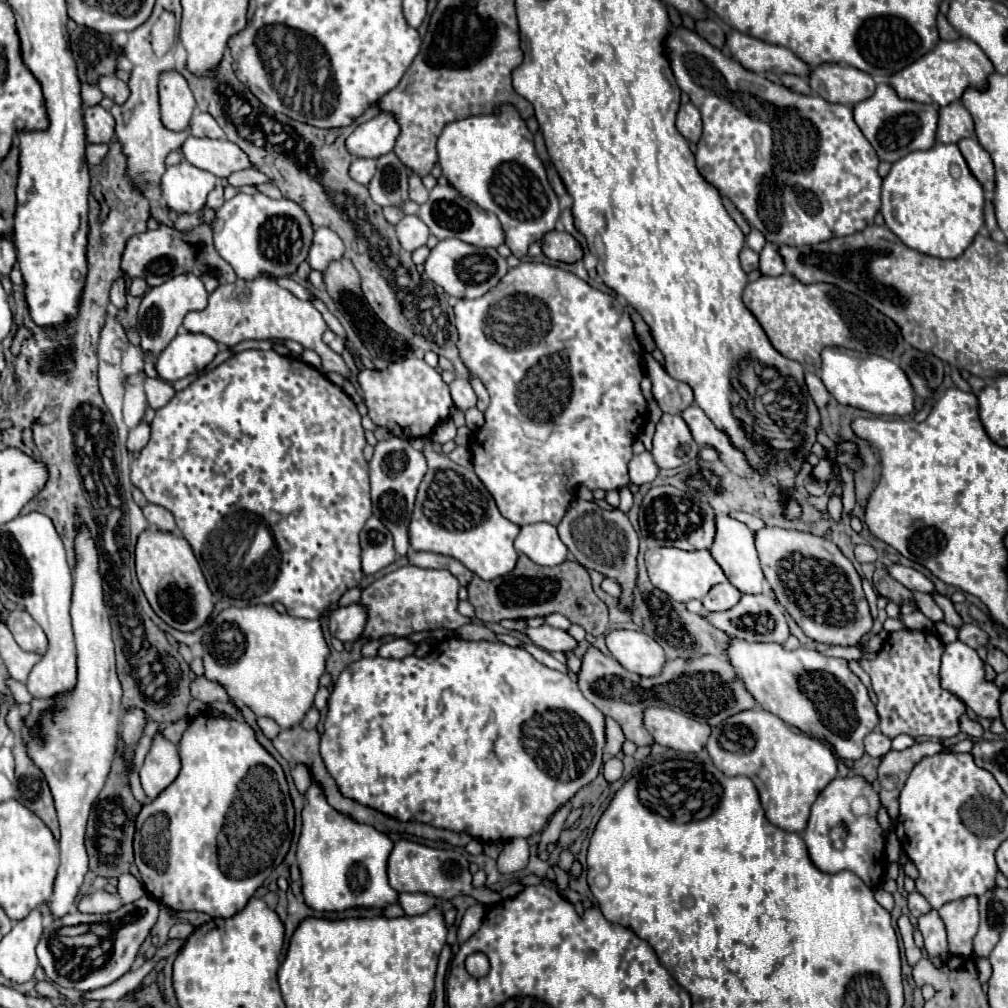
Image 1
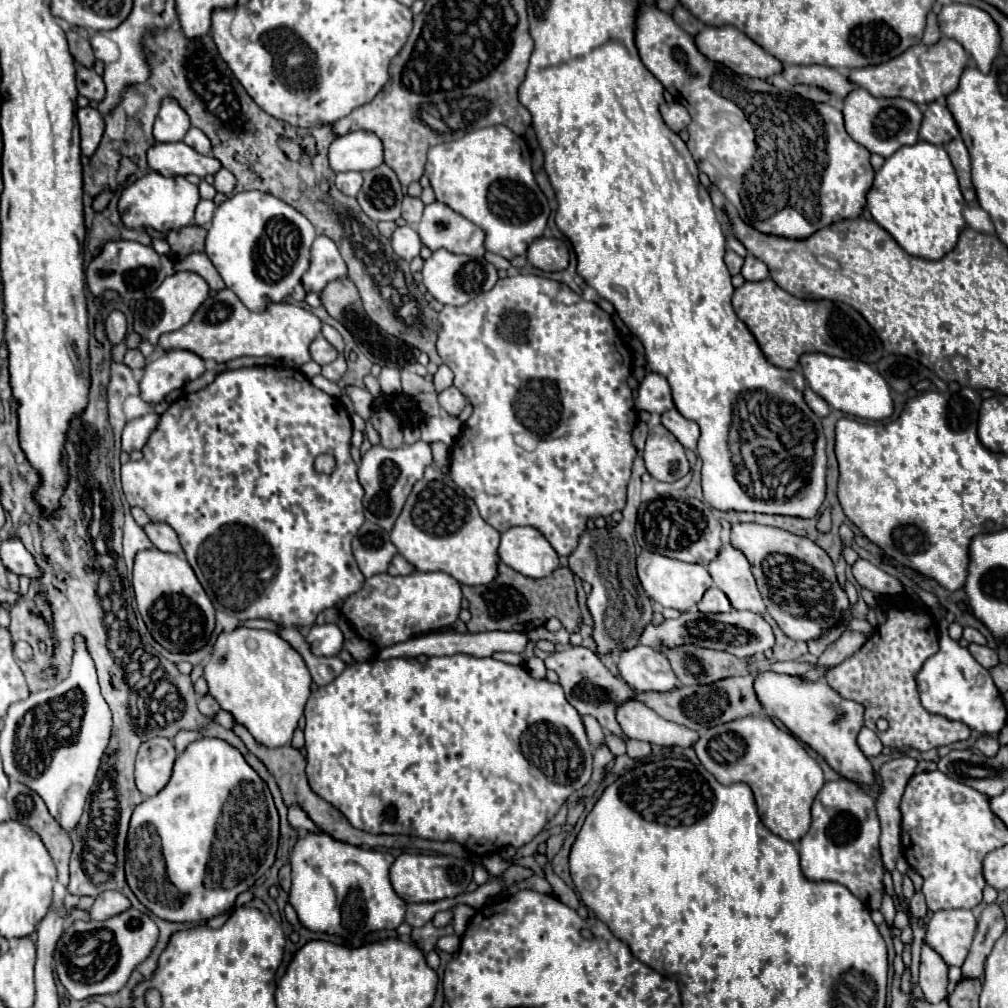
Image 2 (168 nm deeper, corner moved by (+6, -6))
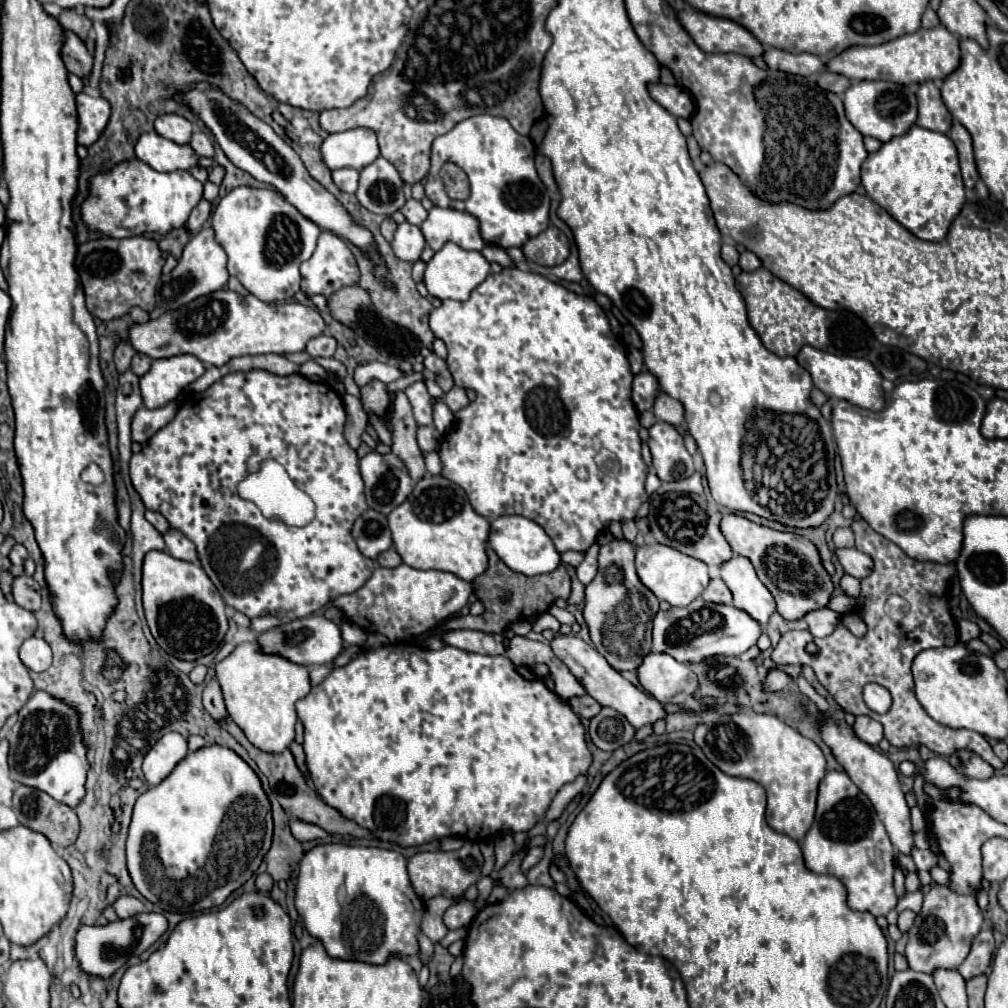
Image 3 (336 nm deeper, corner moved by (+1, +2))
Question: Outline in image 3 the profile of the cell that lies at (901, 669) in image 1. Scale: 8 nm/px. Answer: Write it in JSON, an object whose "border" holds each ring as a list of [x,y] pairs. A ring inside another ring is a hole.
{"border":[[[855,520],[851,528],[855,532],[855,548],[873,558],[873,570],[861,580],[861,594],[857,596],[855,608],[855,614],[859,614],[867,626],[865,638],[855,638],[843,622],[839,622],[825,638],[813,638],[809,630],[791,630],[781,636],[779,644],[773,648],[771,660],[781,668],[789,664],[813,668],[817,680],[847,714],[865,714],[881,722],[885,738],[891,746],[907,748],[923,744],[941,756],[951,756],[951,752],[957,750],[971,750],[987,760],[987,764],[991,764],[995,770],[1001,770],[1005,762],[993,754],[985,736],[973,730],[953,730],[935,722],[915,698],[915,684],[911,676],[913,658],[921,650],[955,646],[959,642],[957,622],[951,616],[947,598],[949,580],[955,576],[955,564],[913,560],[899,546],[877,534],[865,520]],[[807,642],[815,642],[821,648],[821,654],[809,656],[805,652]],[[869,682],[881,684],[889,690],[893,698],[889,712],[875,714],[865,706],[861,692]]]}

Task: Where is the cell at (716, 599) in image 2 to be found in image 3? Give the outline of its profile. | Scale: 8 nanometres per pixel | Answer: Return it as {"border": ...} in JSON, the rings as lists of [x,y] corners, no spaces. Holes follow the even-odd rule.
{"border":[[[715,578],[705,588],[703,600],[715,602],[715,604],[731,604],[731,592],[729,592],[729,588],[725,586],[725,582],[721,578]]]}

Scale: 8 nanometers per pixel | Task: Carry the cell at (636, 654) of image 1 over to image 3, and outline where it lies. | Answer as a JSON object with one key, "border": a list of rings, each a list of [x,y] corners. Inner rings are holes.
{"border":[[[651,652],[637,668],[641,686],[657,698],[661,704],[683,704],[687,696],[693,696],[699,688],[697,676],[687,664],[677,662],[669,654]]]}

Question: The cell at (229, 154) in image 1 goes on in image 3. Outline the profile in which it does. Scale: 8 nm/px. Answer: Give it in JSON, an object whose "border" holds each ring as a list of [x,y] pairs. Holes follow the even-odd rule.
{"border":[[[157,132],[139,136],[135,144],[135,156],[157,172],[189,170],[197,164],[197,156],[189,144],[175,144]]]}

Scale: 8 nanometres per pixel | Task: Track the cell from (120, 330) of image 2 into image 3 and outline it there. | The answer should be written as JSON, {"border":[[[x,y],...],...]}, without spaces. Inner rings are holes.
{"border":[[[121,342],[117,346],[117,350],[115,350],[115,366],[117,366],[119,374],[123,374],[125,370],[129,370],[133,354],[135,354],[135,350],[133,350],[133,346],[129,342]]]}

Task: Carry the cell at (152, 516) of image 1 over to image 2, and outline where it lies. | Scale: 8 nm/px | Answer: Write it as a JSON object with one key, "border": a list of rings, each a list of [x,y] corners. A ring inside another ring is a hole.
{"border":[[[148,522],[142,526],[152,544],[162,550],[162,552],[172,552],[172,554],[182,554],[182,546],[178,542],[176,532],[164,524],[164,522]]]}

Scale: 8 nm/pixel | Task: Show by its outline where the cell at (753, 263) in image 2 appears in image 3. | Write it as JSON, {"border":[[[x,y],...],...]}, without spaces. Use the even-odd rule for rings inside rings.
{"border":[[[745,250],[745,252],[741,252],[739,266],[741,266],[741,270],[743,270],[743,272],[753,272],[753,270],[757,270],[757,268],[761,266],[761,262],[759,262],[759,258],[757,258],[753,252]]]}

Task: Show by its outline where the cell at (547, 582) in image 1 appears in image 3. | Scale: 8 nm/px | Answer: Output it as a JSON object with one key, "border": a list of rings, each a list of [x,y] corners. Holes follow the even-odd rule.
{"border":[[[487,548],[485,552],[489,556],[489,566],[487,566],[487,570],[481,576],[477,576],[473,580],[473,592],[485,604],[485,614],[481,614],[481,616],[455,616],[455,618],[449,618],[441,626],[437,626],[433,630],[433,634],[445,634],[449,630],[463,630],[463,628],[471,628],[471,630],[479,630],[479,632],[487,632],[487,634],[501,634],[503,630],[509,628],[511,622],[531,620],[531,618],[541,616],[553,604],[555,598],[563,598],[563,600],[569,598],[571,580],[569,580],[569,574],[567,574],[563,564],[557,566],[549,574],[541,574],[541,576],[531,576],[529,578],[529,576],[523,576],[523,574],[517,574],[517,572],[509,570],[497,558],[497,554],[491,548]]]}

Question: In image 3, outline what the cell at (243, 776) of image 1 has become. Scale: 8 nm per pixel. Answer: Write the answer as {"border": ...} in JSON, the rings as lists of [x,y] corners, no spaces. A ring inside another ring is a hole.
{"border":[[[213,744],[187,754],[159,786],[137,798],[126,840],[127,869],[135,888],[149,902],[167,912],[191,914],[221,906],[231,892],[243,886],[265,858],[271,836],[269,800],[257,774],[233,750]]]}

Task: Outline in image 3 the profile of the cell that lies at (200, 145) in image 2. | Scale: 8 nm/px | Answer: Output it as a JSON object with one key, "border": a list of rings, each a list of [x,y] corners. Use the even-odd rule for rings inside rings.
{"border":[[[195,132],[189,146],[193,148],[193,152],[195,152],[197,156],[213,158],[213,152],[215,152],[215,150],[213,150],[213,142],[209,140],[209,136],[207,136],[205,132]]]}

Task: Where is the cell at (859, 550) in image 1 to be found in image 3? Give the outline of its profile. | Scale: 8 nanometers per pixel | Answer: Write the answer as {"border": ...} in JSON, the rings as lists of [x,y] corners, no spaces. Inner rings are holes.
{"border":[[[837,528],[833,534],[833,542],[837,548],[851,548],[853,546],[853,532],[851,528]]]}

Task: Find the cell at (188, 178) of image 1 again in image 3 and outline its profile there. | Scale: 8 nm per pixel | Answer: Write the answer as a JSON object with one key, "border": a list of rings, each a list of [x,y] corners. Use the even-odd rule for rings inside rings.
{"border":[[[123,160],[123,164],[117,164],[115,168],[111,168],[111,172],[99,172],[91,176],[91,180],[87,182],[87,190],[87,198],[81,202],[81,220],[89,232],[99,232],[105,238],[127,238],[145,232],[167,234],[173,228],[185,226],[191,210],[203,198],[203,184],[189,172],[157,172],[139,160]]]}

